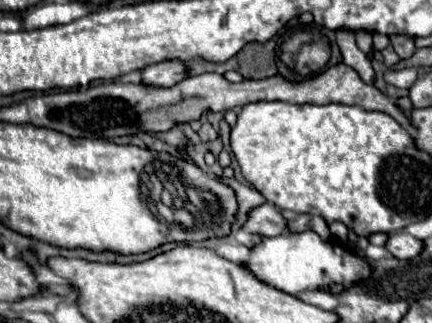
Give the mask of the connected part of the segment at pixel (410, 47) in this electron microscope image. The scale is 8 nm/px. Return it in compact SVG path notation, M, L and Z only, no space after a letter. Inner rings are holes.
M390 36L390 44L400 58L410 58L416 50L414 38L410 38L410 36Z

